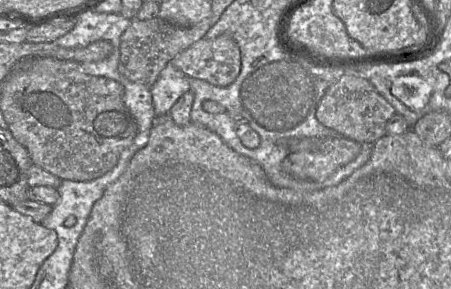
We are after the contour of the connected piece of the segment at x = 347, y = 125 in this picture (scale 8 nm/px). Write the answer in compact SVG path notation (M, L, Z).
M349 74L329 86L316 108L316 117L321 124L342 137L369 144L386 134L386 123L395 113L395 108L367 79Z

